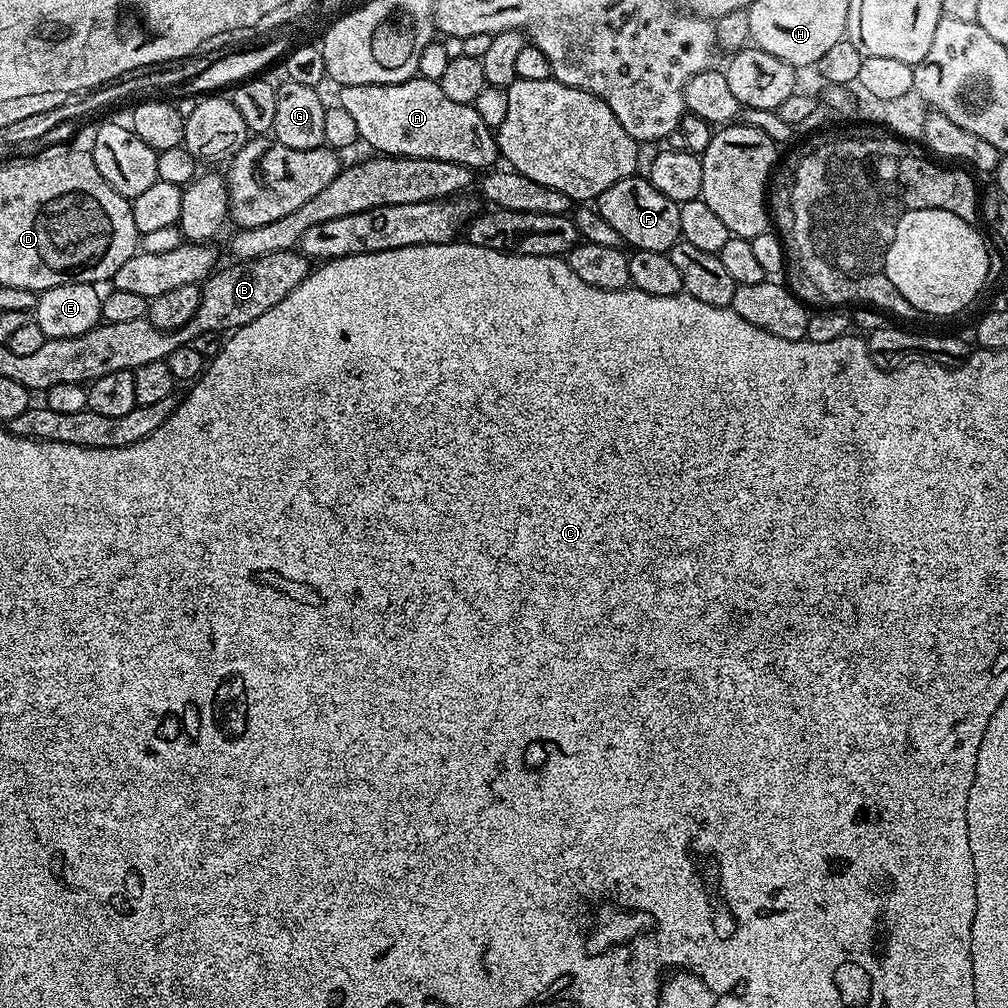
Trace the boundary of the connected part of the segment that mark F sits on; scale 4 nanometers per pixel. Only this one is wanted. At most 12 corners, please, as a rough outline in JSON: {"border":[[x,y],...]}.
{"border":[[643,175],[599,196],[602,218],[633,249],[681,239],[680,205]]}

